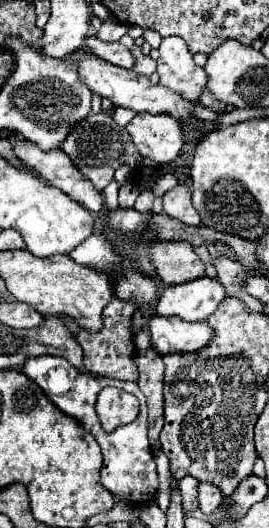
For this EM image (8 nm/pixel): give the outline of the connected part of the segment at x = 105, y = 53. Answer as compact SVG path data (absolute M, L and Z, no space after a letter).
M90 35L90 37L86 37L86 45L92 49L94 55L98 55L100 59L106 59L112 65L126 67L126 69L132 69L132 65L134 65L130 49L126 49L118 41L116 43L106 43L106 41L98 41L96 35Z

